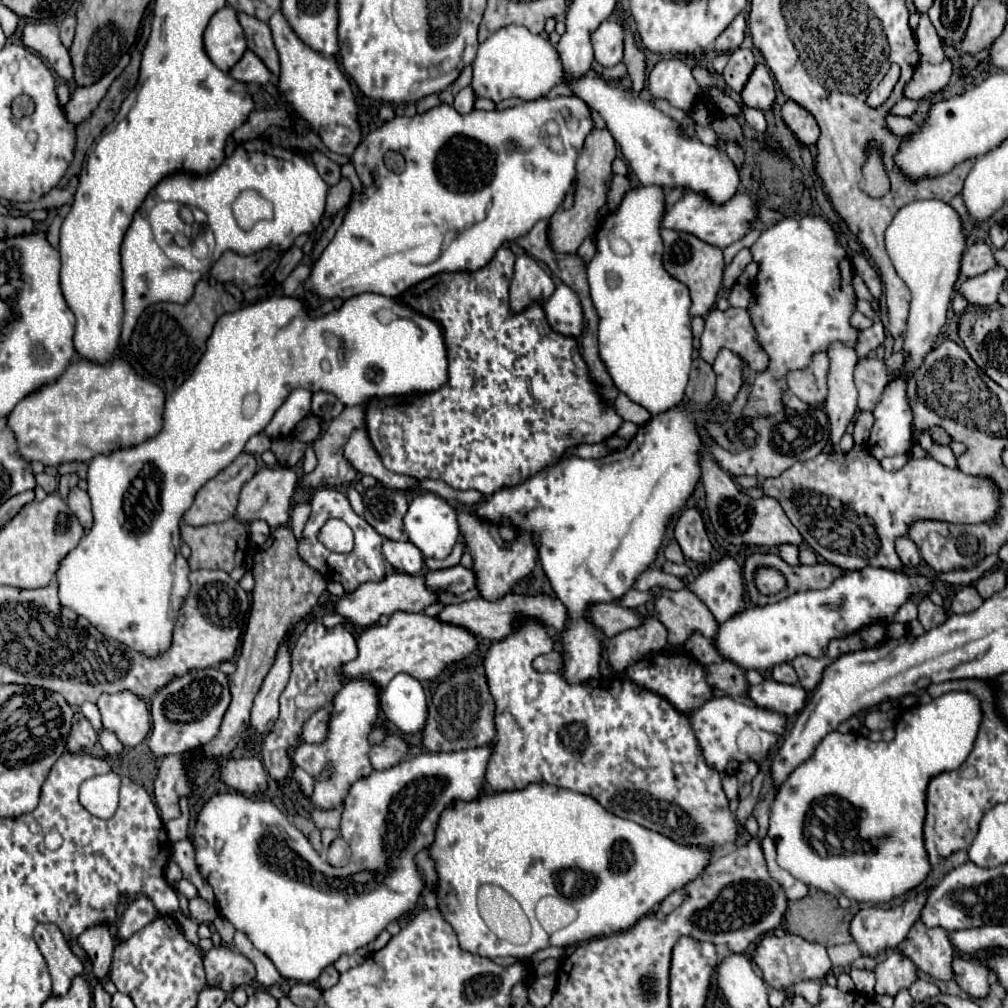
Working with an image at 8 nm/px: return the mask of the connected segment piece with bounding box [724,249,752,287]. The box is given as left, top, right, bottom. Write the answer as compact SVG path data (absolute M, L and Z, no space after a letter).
M742 249L742 251L732 259L732 263L726 267L726 271L724 271L724 287L730 287L750 261L752 261L750 249Z

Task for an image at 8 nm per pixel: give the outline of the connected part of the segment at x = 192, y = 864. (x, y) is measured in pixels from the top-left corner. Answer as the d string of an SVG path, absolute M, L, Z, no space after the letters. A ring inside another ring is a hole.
M182 839L178 843L172 845L172 861L178 863L178 867L182 869L182 875L194 883L198 887L198 893L200 897L208 899L210 903L214 903L214 893L212 893L212 887L204 881L204 877L198 873L196 869L196 861L194 861L194 849L192 845L188 843L188 839Z

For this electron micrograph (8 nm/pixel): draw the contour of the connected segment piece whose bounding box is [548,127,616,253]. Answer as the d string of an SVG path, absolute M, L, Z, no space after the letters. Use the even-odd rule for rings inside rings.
M592 129L586 137L584 149L578 157L578 189L576 189L576 203L570 211L558 211L550 217L550 243L554 251L562 253L576 253L582 245L584 237L588 237L596 227L596 215L600 207L606 203L606 195L610 191L612 181L612 161L616 159L616 141L608 129Z

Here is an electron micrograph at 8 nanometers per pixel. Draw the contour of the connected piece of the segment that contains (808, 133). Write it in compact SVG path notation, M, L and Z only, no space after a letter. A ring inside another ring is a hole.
M786 101L782 105L782 121L786 123L786 127L796 135L796 139L804 145L812 145L818 141L820 129L816 125L816 119L802 109L798 103L794 101Z

